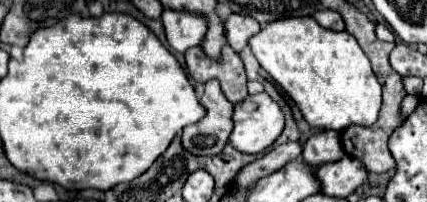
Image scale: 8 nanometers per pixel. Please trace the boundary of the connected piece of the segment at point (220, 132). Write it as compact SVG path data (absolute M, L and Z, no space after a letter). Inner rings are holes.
M215 79L205 83L205 93L199 103L207 113L201 121L183 129L183 149L191 155L219 155L227 145L229 131L233 129L233 105L221 95Z

